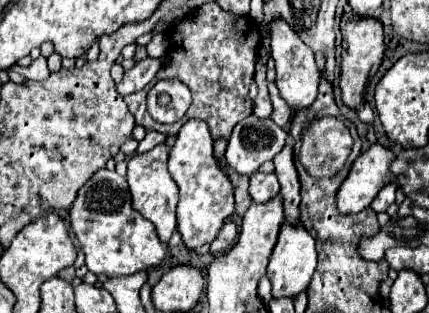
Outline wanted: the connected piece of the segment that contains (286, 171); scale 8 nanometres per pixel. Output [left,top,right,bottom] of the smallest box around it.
[274,145,300,223]

